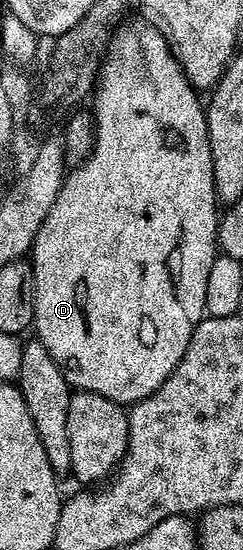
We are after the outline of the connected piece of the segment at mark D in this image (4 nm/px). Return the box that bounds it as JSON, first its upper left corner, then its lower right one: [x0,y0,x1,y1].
[32,23,220,405]

